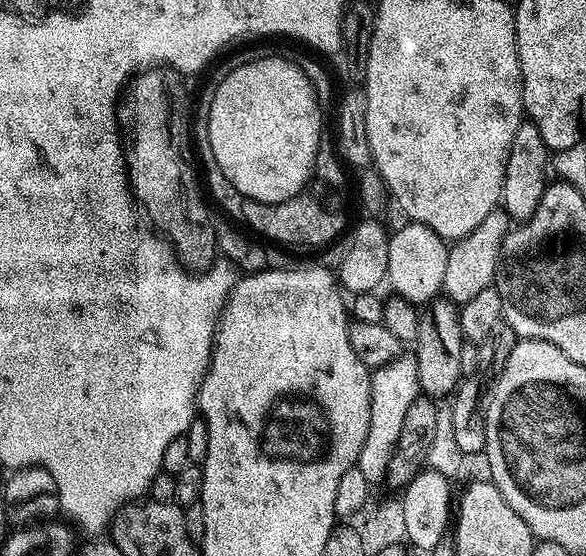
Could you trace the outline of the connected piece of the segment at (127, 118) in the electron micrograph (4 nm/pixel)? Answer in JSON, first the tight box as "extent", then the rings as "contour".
{"extent":[117,68,217,272],"contour":[[[152,68],[136,77],[134,81],[126,87],[125,93],[122,95],[121,101],[117,107],[117,117],[119,119],[119,129],[121,131],[121,141],[125,151],[127,160],[127,177],[131,180],[131,188],[135,195],[136,203],[141,207],[142,213],[152,222],[150,225],[169,243],[174,255],[179,259],[180,263],[188,271],[204,272],[210,270],[217,261],[217,247],[215,245],[215,223],[213,221],[213,214],[207,211],[207,206],[203,203],[204,191],[199,191],[199,184],[201,188],[201,178],[198,174],[195,175],[195,166],[191,163],[191,154],[193,158],[193,131],[191,132],[191,118],[187,115],[187,94],[183,91],[180,75],[172,72],[166,68]]]}

